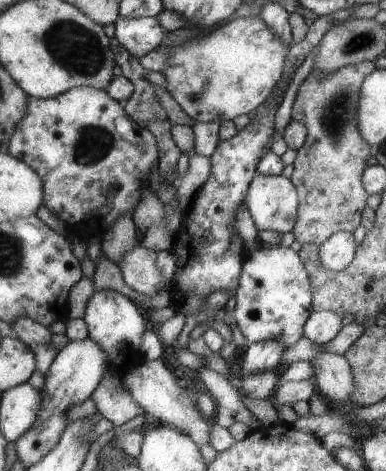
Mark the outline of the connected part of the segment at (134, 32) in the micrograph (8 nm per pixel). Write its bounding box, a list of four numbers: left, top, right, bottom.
[116,17,166,57]

